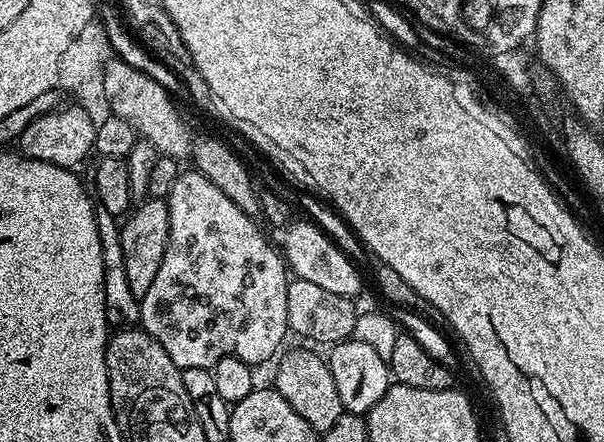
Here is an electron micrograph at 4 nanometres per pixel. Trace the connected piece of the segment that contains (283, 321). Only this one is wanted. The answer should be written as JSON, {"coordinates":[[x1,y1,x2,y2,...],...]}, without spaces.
{"coordinates":[[180,171,166,202,169,210,169,242,165,258,161,258,157,278,153,278,153,286,149,286,141,298,139,318,143,331,161,342,165,354,173,358,180,370,211,369,226,356,241,358,241,362,252,366,265,363,284,347,283,339,289,336,289,269,280,249,267,241,266,234,255,225,252,216,241,210,232,198,223,194,199,171]]}

